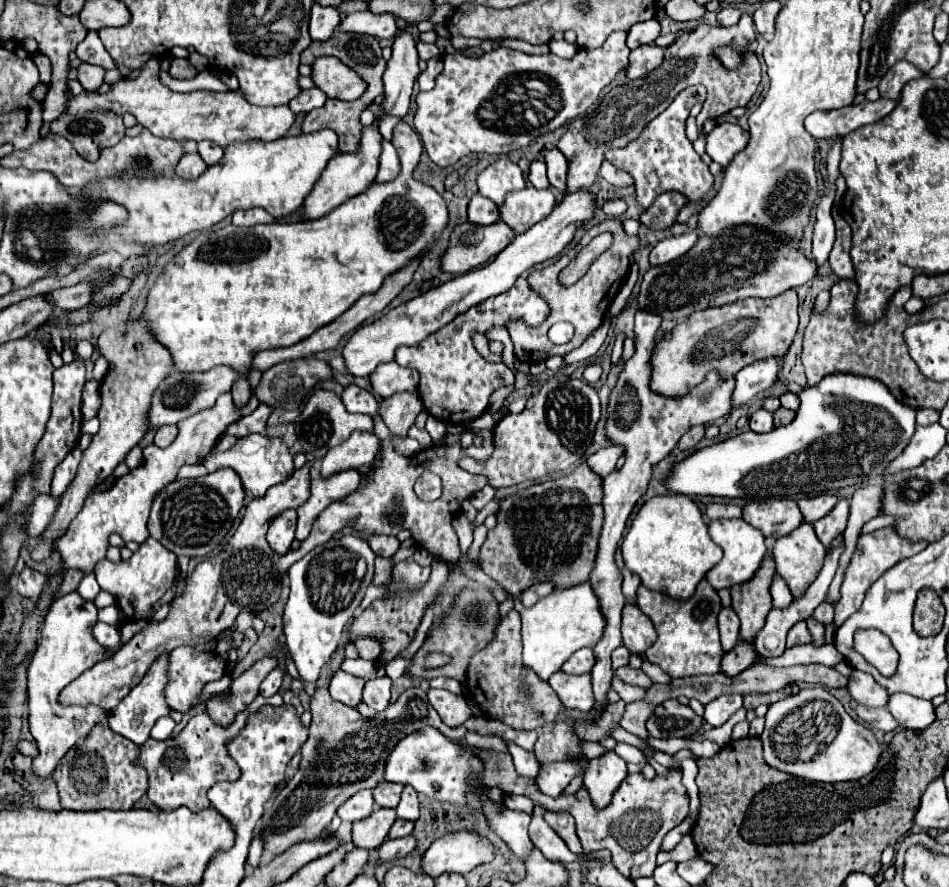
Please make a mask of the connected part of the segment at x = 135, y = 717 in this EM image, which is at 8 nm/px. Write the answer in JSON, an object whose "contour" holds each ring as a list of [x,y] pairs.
{"contour":[[[162,653],[160,657],[156,657],[156,661],[152,663],[152,667],[144,675],[144,679],[136,687],[132,687],[132,691],[110,713],[110,717],[108,717],[110,729],[120,733],[122,737],[130,739],[136,745],[142,745],[150,737],[150,729],[154,727],[156,719],[170,713],[170,707],[166,705],[166,697],[164,697],[166,685],[168,685],[168,653]]]}

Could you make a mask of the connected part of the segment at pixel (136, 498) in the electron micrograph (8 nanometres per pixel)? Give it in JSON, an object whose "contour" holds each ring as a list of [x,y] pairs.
{"contour":[[[224,393],[214,407],[204,409],[200,413],[196,413],[194,417],[182,419],[178,423],[178,437],[172,445],[160,449],[154,443],[144,447],[144,461],[128,471],[126,475],[118,477],[114,481],[114,485],[110,489],[106,489],[104,493],[94,493],[88,495],[88,499],[84,501],[82,509],[78,511],[78,515],[70,521],[68,529],[64,531],[64,535],[60,539],[54,541],[56,551],[62,557],[62,563],[68,569],[78,569],[84,575],[92,573],[96,563],[102,561],[106,557],[106,549],[108,549],[108,537],[112,533],[118,533],[126,543],[128,541],[136,541],[136,543],[144,543],[148,539],[148,517],[150,517],[150,509],[154,503],[154,497],[176,479],[178,469],[186,463],[200,463],[216,445],[218,437],[224,433],[224,429],[238,421],[240,417],[252,413],[258,407],[258,399],[250,397],[248,405],[242,409],[236,409],[232,403],[230,393]]]}

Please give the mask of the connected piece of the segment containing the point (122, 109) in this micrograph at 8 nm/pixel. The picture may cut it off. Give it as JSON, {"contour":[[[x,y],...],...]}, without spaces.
{"contour":[[[152,57],[144,67],[138,79],[118,81],[112,85],[110,93],[104,95],[86,95],[80,93],[68,105],[68,113],[84,113],[84,111],[116,111],[124,115],[126,111],[134,113],[134,117],[150,129],[158,137],[168,139],[194,139],[194,141],[214,141],[220,147],[226,147],[234,141],[274,141],[284,137],[288,129],[296,121],[296,113],[288,105],[276,107],[256,107],[248,103],[238,91],[214,93],[214,91],[190,91],[190,93],[176,93],[170,91],[166,85],[158,81],[158,59]]]}

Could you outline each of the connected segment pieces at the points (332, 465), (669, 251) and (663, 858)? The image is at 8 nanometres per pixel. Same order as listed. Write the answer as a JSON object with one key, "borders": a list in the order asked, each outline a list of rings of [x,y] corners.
{"borders":[[[[354,431],[350,439],[346,439],[342,445],[330,449],[322,459],[320,475],[328,477],[340,471],[348,469],[360,469],[374,461],[376,451],[380,449],[380,439],[372,433]]],[[[684,233],[678,237],[668,237],[658,241],[658,245],[650,251],[650,265],[666,265],[678,257],[682,257],[694,243],[696,243],[696,233]]],[[[686,835],[672,851],[660,851],[658,853],[658,865],[666,863],[666,861],[688,861],[688,859],[694,859],[698,853],[696,853],[696,847],[694,847],[694,841],[690,835]]]]}

